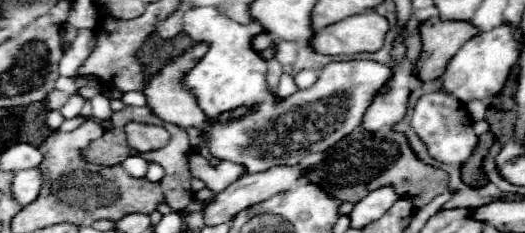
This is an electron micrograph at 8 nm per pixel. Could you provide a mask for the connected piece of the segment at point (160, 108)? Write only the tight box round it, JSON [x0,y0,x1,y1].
[141,45,207,127]

